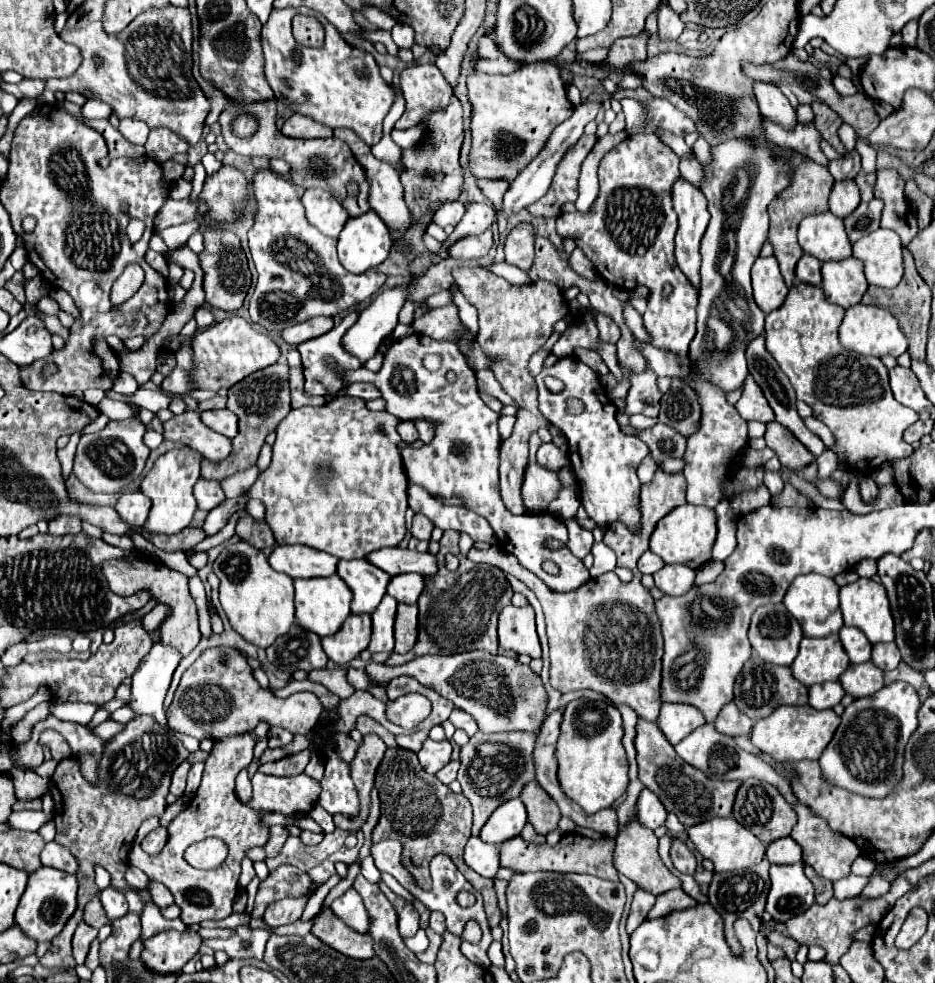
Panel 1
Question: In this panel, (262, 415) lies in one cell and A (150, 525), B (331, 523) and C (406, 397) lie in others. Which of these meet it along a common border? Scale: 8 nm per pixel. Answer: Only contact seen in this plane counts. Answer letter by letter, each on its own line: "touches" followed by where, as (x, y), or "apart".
A: touches (199, 466)
B: touches (282, 420)
C: apart

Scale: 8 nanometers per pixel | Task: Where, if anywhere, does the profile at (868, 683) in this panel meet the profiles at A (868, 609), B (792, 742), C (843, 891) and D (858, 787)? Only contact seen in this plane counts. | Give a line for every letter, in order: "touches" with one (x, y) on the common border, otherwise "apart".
A: apart
B: apart
C: apart
D: touches (871, 694)

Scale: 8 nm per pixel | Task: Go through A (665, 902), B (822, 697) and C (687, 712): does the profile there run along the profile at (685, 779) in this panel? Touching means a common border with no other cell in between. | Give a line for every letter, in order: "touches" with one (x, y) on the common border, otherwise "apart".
A: apart
B: apart
C: touches (663, 734)

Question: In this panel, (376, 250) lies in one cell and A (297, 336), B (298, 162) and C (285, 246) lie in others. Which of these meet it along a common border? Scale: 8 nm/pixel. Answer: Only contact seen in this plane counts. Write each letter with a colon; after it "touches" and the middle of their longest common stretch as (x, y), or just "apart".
A: apart
B: touches (360, 215)
C: touches (346, 268)

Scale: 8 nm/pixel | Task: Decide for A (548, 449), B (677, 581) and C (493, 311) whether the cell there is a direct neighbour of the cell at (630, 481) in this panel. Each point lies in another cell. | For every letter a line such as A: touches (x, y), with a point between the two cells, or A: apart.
A: touches (568, 458)
B: apart
C: touches (538, 404)

